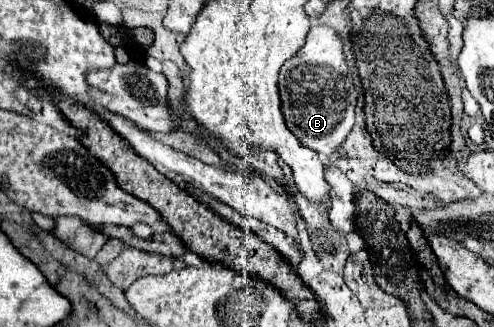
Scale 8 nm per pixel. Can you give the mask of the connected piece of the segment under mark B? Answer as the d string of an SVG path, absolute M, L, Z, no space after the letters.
M312 26L306 44L284 62L278 78L282 100L282 114L288 130L308 148L316 150L324 160L332 156L354 126L356 86L354 76L348 72L342 54L342 40L336 30L326 26Z

